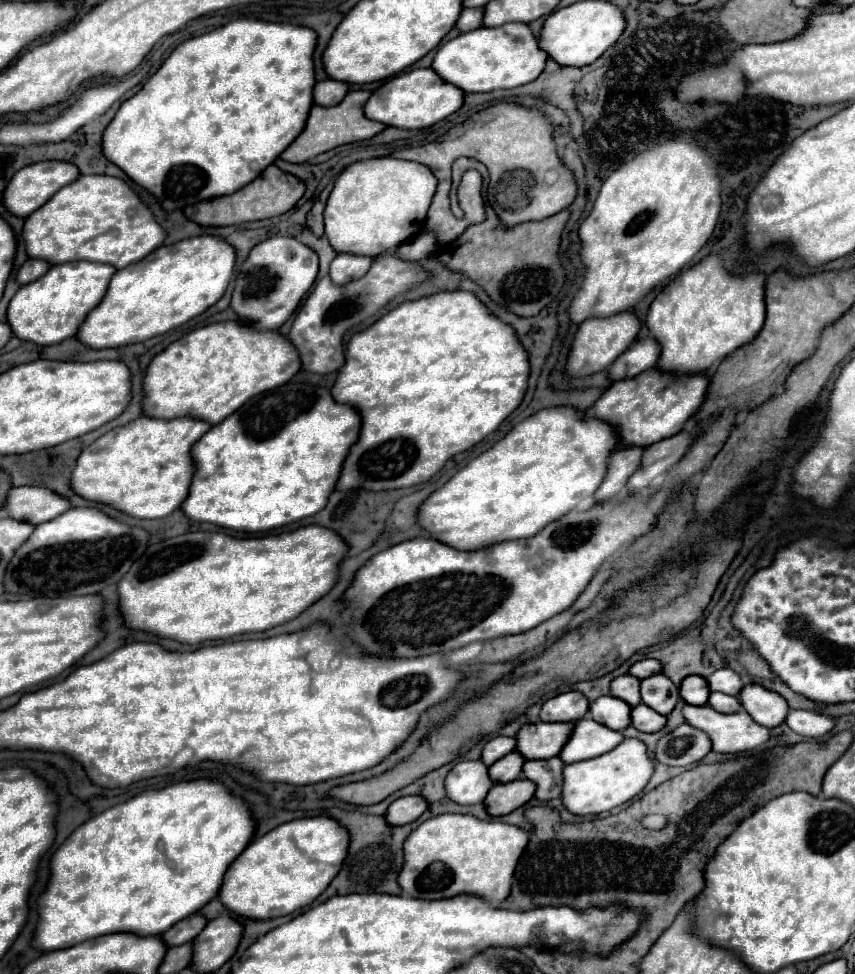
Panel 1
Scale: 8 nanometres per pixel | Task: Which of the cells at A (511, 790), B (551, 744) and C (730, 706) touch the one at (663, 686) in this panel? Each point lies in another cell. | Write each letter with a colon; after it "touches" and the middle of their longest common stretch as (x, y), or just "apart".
A: apart
B: apart
C: apart

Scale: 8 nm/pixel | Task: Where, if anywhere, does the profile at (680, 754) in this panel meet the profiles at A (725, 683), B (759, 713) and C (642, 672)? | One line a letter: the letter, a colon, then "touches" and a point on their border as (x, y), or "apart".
A: apart
B: apart
C: apart

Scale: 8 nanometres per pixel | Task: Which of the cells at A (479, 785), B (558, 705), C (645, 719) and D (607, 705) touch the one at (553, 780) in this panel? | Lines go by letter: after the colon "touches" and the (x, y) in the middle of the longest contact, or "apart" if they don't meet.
A: apart
B: apart
C: apart
D: apart

